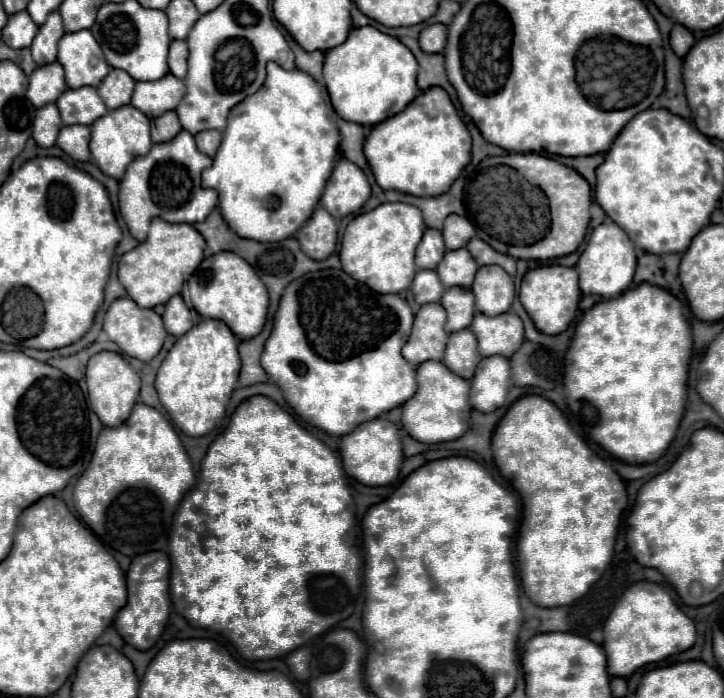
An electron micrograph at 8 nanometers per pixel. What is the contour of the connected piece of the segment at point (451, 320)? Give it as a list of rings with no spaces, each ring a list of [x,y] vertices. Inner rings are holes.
[[[450,287],[442,295],[440,303],[448,313],[448,321],[446,321],[446,331],[448,333],[470,327],[472,317],[474,317],[474,295],[472,295],[470,289]]]

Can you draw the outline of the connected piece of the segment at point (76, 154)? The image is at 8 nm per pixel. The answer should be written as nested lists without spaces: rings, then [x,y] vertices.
[[[70,125],[70,127],[62,127],[56,145],[74,161],[88,161],[90,159],[88,143],[90,143],[90,127]]]

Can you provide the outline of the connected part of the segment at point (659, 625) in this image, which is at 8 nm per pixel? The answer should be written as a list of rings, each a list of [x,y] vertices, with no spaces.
[[[640,581],[628,587],[622,599],[614,605],[608,621],[604,623],[604,651],[608,657],[610,677],[630,677],[636,669],[668,659],[674,653],[686,651],[696,641],[696,627],[686,617],[672,597],[656,583]]]

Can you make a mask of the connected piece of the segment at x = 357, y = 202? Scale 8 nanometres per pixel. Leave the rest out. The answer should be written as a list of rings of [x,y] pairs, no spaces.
[[[340,159],[326,183],[320,205],[326,207],[334,219],[342,219],[350,213],[360,211],[370,193],[372,189],[362,169],[348,159]]]

